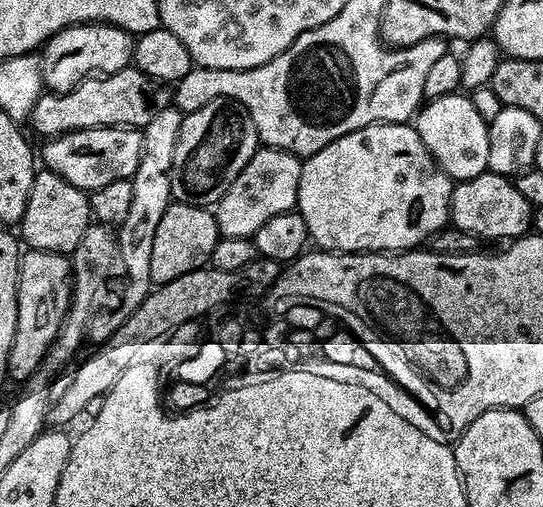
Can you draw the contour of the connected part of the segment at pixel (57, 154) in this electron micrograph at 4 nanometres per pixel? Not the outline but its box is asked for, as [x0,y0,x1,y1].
[39,128,141,193]

